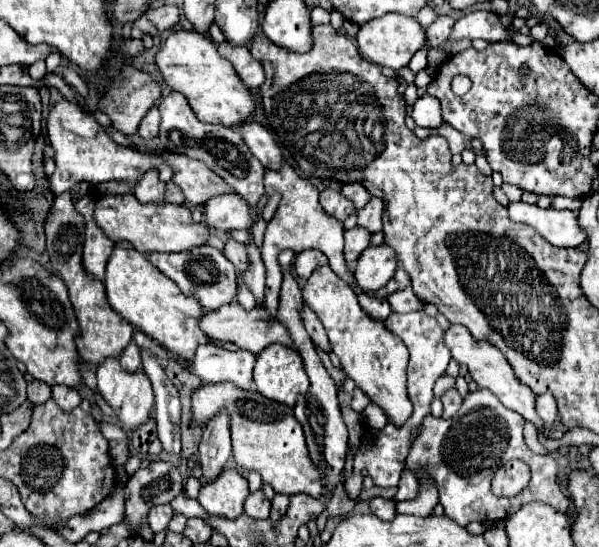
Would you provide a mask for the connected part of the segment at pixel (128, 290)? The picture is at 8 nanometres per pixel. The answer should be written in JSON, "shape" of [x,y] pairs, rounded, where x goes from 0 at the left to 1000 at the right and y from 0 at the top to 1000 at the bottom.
{"shape":[[[215,441],[192,444],[172,517],[182,558],[222,598],[235,601],[262,627],[275,627],[292,656],[316,660],[316,653],[322,653],[322,638],[329,638],[336,623],[349,620],[336,601],[329,601],[329,580],[336,580],[336,569],[342,572],[342,565],[322,543],[309,543],[295,521],[252,484],[245,466],[232,463]]]}

